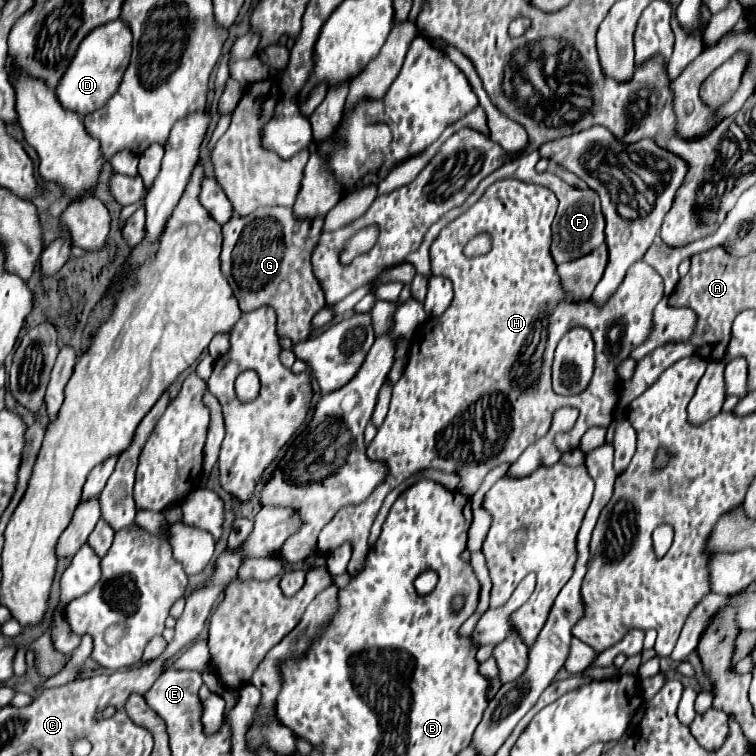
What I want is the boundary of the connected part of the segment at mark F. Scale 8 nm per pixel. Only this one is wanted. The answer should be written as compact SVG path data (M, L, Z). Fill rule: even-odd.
M537 152L533 154L519 154L517 158L513 158L511 162L503 164L499 170L495 170L493 174L489 174L481 184L479 188L471 194L471 198L467 198L467 202L459 208L453 208L451 212L447 212L437 224L433 224L433 228L429 228L419 252L415 252L415 256L409 256L407 262L411 262L415 268L417 268L417 274L421 276L433 276L431 272L431 260L429 260L429 248L433 244L433 240L439 236L439 232L449 224L453 222L455 218L459 218L459 214L467 212L479 198L481 194L495 182L495 180L505 180L505 178L519 178L519 180L525 180L525 182L533 182L533 184L541 184L545 188L549 188L551 192L555 192L557 200L559 200L559 210L557 210L557 216L553 220L553 242L551 242L551 250L553 250L553 260L555 264L563 264L563 262L571 262L571 260L577 260L581 256L587 256L591 254L595 248L599 248L603 242L605 242L605 220L603 220L603 214L601 214L601 206L599 206L599 196L595 190L577 190L573 186L569 186L567 182L563 182L559 176L555 176L553 172L545 170L545 172L537 172L535 170L535 162L539 160Z

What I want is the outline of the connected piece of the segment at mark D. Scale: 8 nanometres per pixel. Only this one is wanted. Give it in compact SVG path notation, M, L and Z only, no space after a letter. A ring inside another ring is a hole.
M121 18L107 22L89 32L89 36L79 46L75 60L71 60L71 68L67 68L63 80L59 82L57 98L63 104L63 108L73 110L79 116L85 116L101 108L117 92L121 78L127 70L127 64L131 60L131 50L133 50L131 38L133 38L131 30Z

